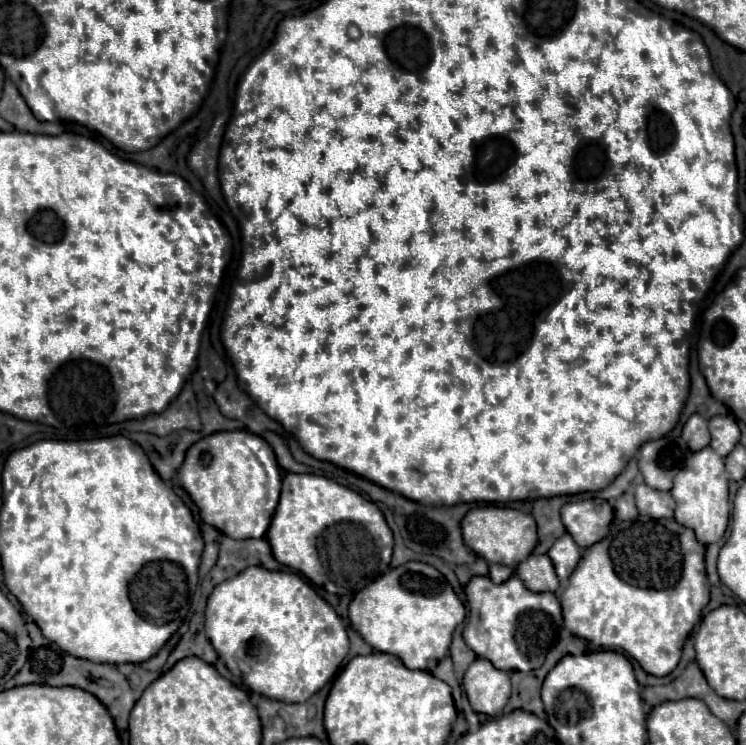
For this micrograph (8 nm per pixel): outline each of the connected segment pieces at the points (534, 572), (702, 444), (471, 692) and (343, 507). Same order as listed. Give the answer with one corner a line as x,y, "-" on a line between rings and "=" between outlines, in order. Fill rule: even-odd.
532,554
528,560
518,564
516,576
524,580
532,592
554,592
558,588
558,576
552,568
552,560
548,560
546,554
=
692,414
682,428
682,440
690,446
690,450
702,450
710,444
708,422
700,414
=
476,658
464,674
462,686
474,712
498,716
510,698
510,676
494,668
488,660
=
284,474
282,480
282,494
280,502
274,514
274,520
266,534
274,558
290,566
292,570
304,574
312,584
322,586
330,594
338,596
352,596
360,588
368,586
378,574
384,574
390,570
390,558
392,558
392,530
388,528
384,514
378,510
378,506
366,498
362,498
358,492
330,480
324,476
314,474

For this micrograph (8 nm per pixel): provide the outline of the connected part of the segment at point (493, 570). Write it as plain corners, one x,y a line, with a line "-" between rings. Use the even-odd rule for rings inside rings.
490,564
490,574
488,574
488,576
490,576
496,584
508,580
512,574
514,574
514,570
512,570
510,566
504,566
504,564

